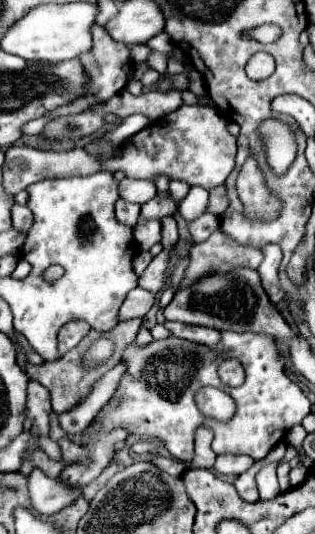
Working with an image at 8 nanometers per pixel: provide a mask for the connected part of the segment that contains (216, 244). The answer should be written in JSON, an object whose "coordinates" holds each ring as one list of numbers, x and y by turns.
{"coordinates":[[216,230,208,240,192,244,190,262,180,288,188,288,210,274,228,274,236,266,248,266,256,270,260,262,262,250,252,246,238,246,232,238,226,238,226,234]]}

